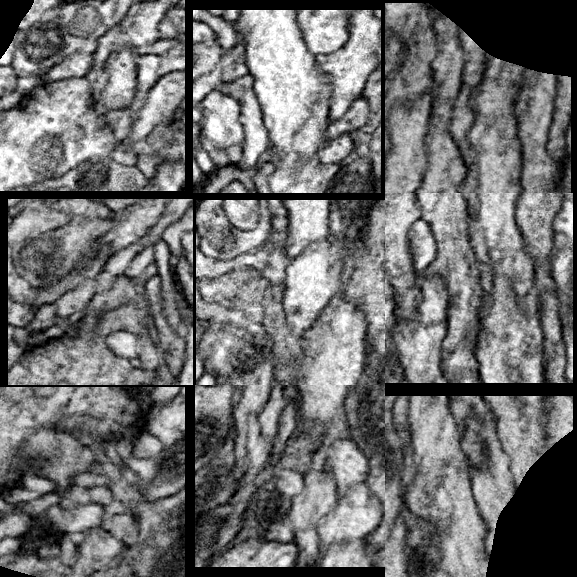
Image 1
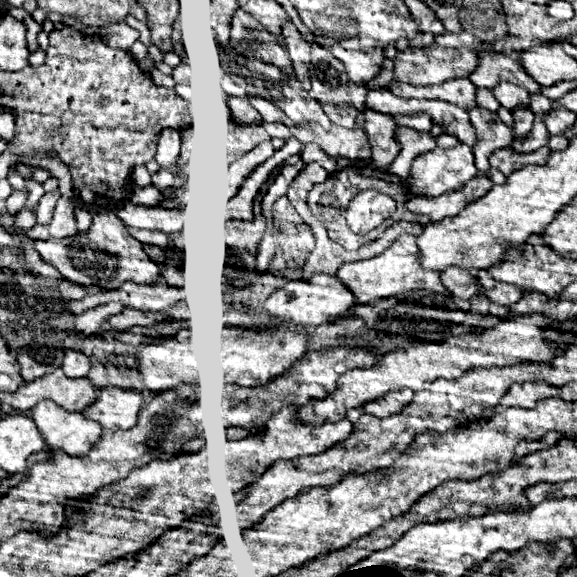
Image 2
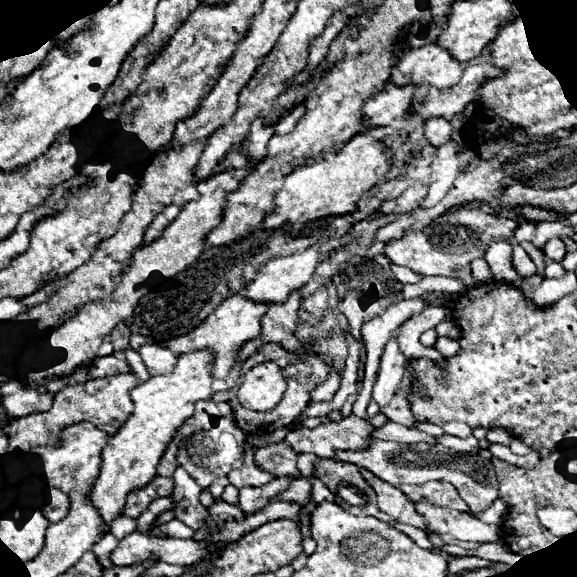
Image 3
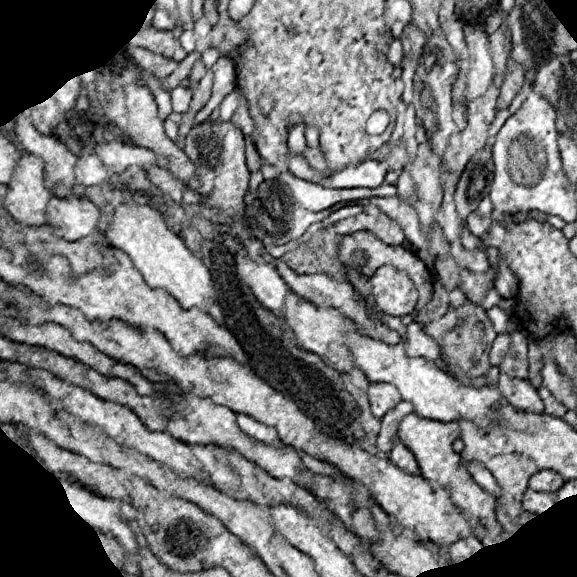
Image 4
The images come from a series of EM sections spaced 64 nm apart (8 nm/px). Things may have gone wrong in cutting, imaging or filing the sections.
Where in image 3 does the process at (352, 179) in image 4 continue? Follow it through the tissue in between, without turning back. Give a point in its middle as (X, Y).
(391, 368)

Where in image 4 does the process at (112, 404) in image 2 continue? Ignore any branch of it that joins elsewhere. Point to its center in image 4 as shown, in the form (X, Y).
(72, 219)

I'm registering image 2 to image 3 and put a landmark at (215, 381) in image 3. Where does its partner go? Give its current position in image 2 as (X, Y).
(410, 235)

